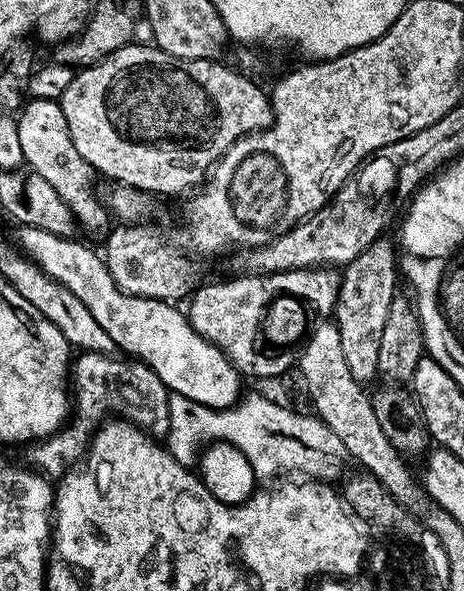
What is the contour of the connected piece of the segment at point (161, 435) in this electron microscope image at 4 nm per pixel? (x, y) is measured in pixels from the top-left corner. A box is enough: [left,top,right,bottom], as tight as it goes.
[26,352,169,479]

